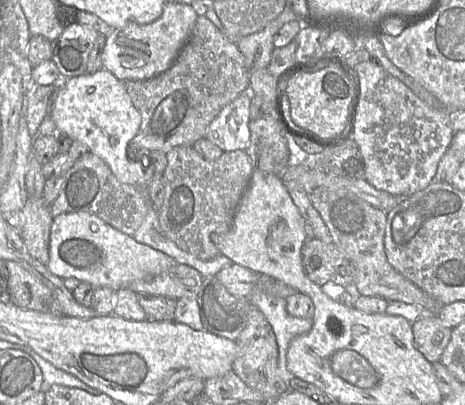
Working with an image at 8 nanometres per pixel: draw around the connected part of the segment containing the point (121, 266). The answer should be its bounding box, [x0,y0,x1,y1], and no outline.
[48,212,178,288]

